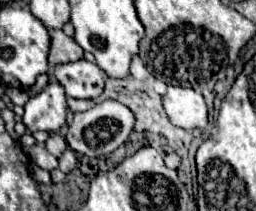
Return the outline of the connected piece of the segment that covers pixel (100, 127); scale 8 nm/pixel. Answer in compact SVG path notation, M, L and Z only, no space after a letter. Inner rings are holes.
M104 100L86 112L74 114L72 126L66 132L66 142L78 154L86 154L88 158L100 158L114 152L118 146L122 146L128 140L134 122L136 122L134 114L128 106L124 106L118 100Z

